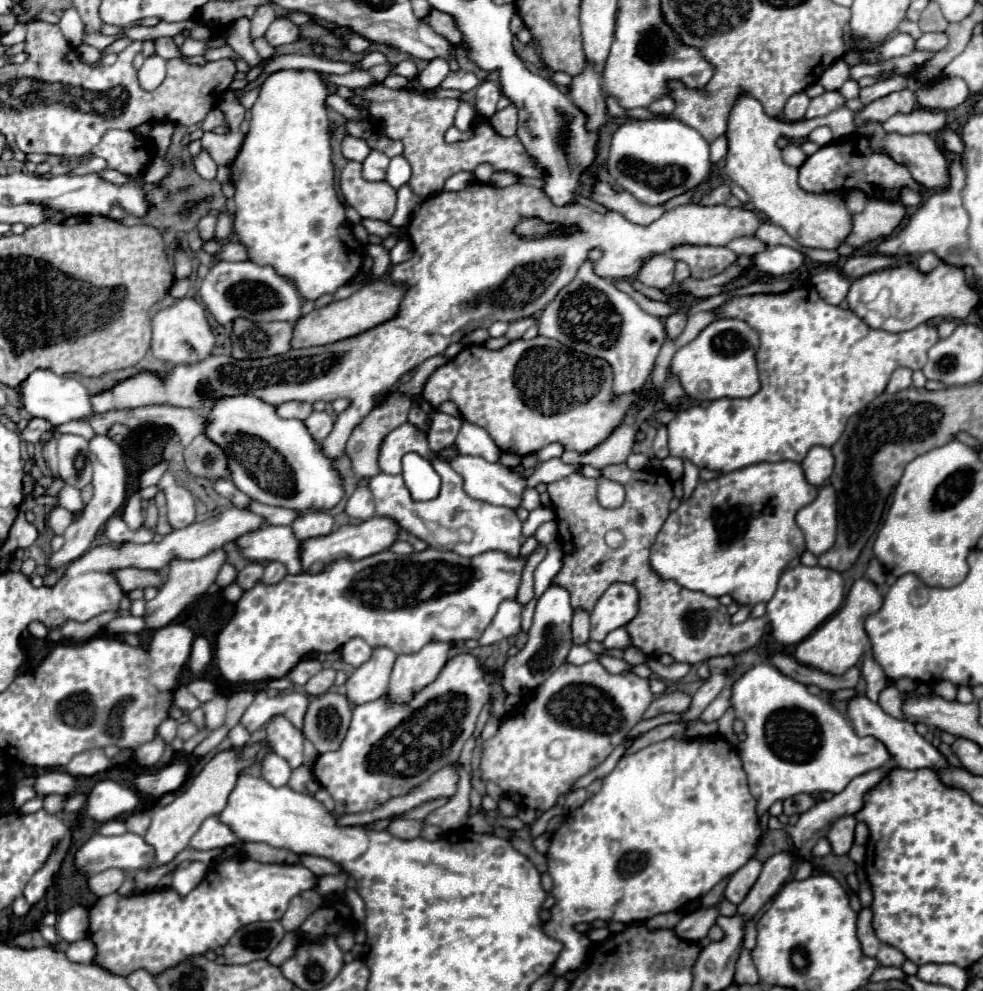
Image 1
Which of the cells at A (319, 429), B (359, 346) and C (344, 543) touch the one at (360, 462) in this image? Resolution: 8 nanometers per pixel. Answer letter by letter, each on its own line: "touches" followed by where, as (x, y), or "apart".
A: apart
B: touches (356, 425)
C: apart

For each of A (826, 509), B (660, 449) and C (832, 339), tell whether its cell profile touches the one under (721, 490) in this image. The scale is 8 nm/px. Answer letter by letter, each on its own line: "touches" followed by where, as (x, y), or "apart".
A: touches (798, 524)
B: apart
C: touches (761, 462)

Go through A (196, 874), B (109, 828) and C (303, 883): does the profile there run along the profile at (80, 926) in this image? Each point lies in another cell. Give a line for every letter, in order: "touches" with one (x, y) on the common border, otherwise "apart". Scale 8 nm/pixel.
A: apart
B: apart
C: touches (89, 922)

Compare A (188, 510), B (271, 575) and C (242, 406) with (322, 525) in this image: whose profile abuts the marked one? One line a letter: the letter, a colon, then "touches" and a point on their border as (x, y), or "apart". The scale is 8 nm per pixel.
A: apart
B: apart
C: touches (318, 511)

